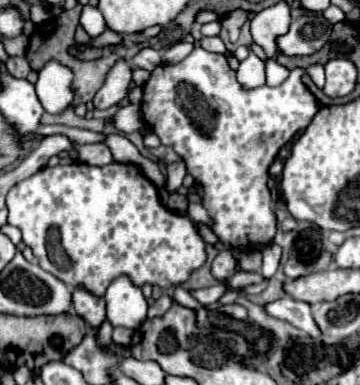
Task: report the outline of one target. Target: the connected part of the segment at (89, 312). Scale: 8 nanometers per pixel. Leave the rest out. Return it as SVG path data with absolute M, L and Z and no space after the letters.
M76 288L72 294L72 302L74 312L86 322L88 328L100 328L102 322L106 320L106 304L102 298L96 298L90 292Z

